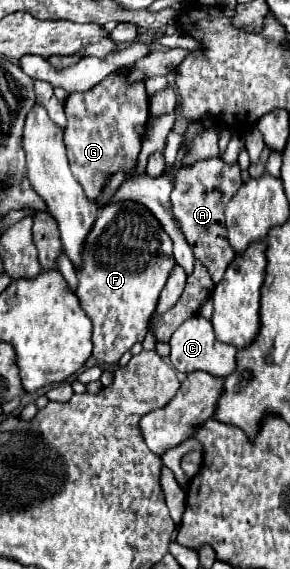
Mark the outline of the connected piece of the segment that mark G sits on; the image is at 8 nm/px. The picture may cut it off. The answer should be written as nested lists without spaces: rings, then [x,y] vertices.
[[[125,77],[119,81],[101,81],[91,87],[85,97],[69,97],[65,101],[67,129],[65,147],[75,179],[81,183],[89,199],[97,199],[107,175],[119,169],[133,169],[137,155],[141,151],[139,125],[147,123],[149,103],[147,103],[145,83],[127,83]]]

